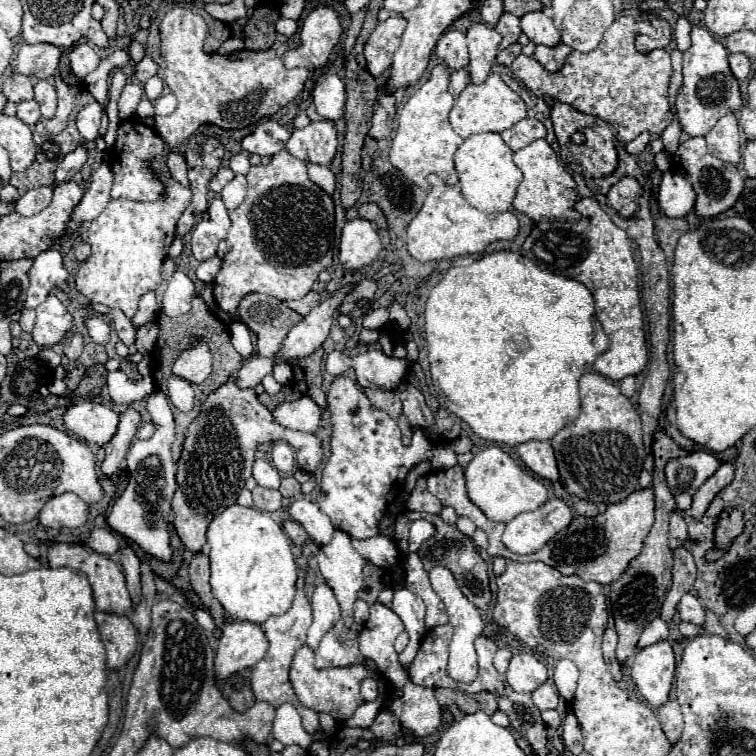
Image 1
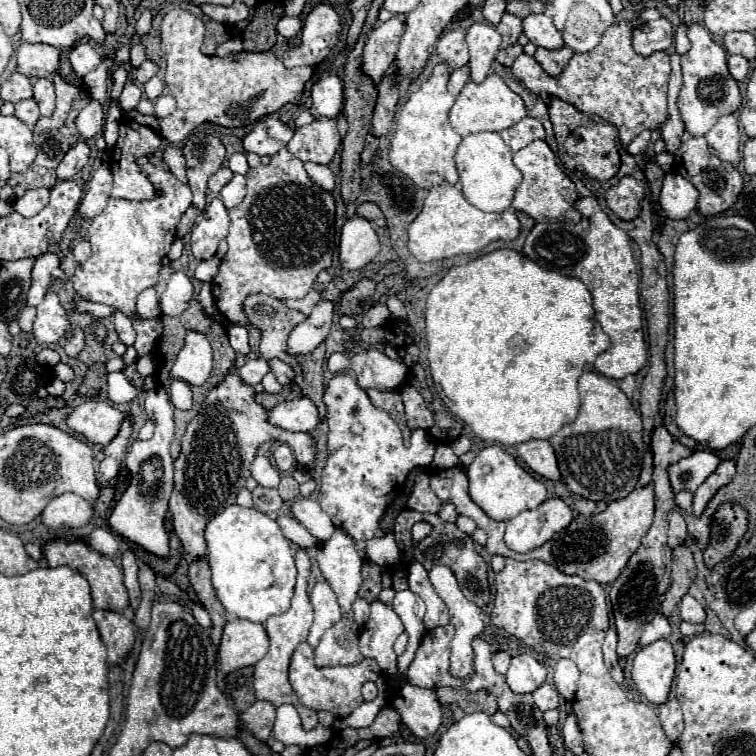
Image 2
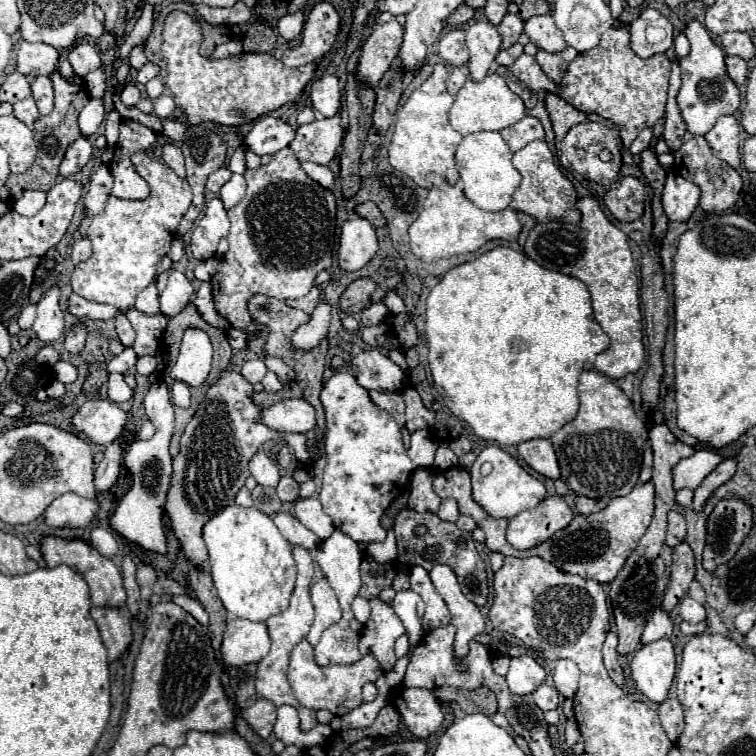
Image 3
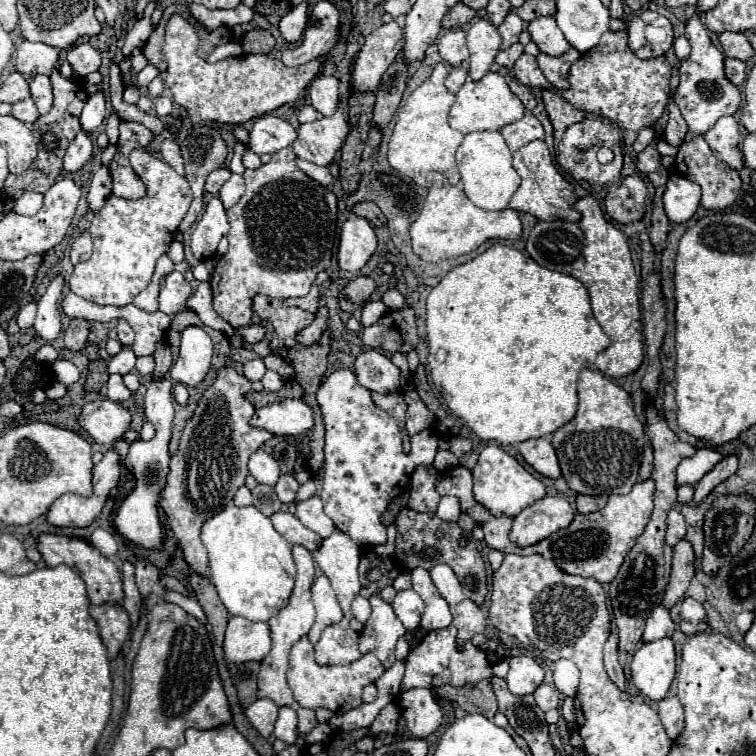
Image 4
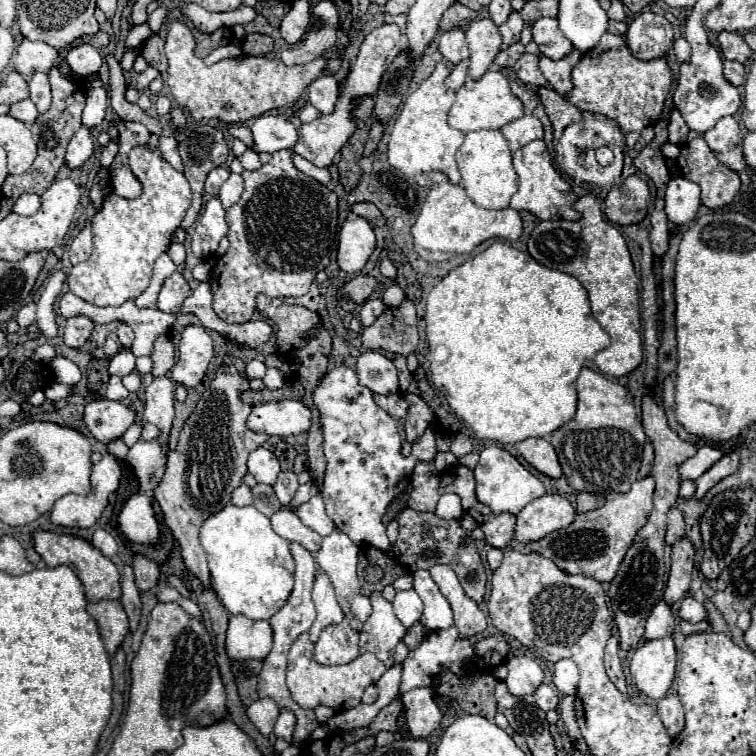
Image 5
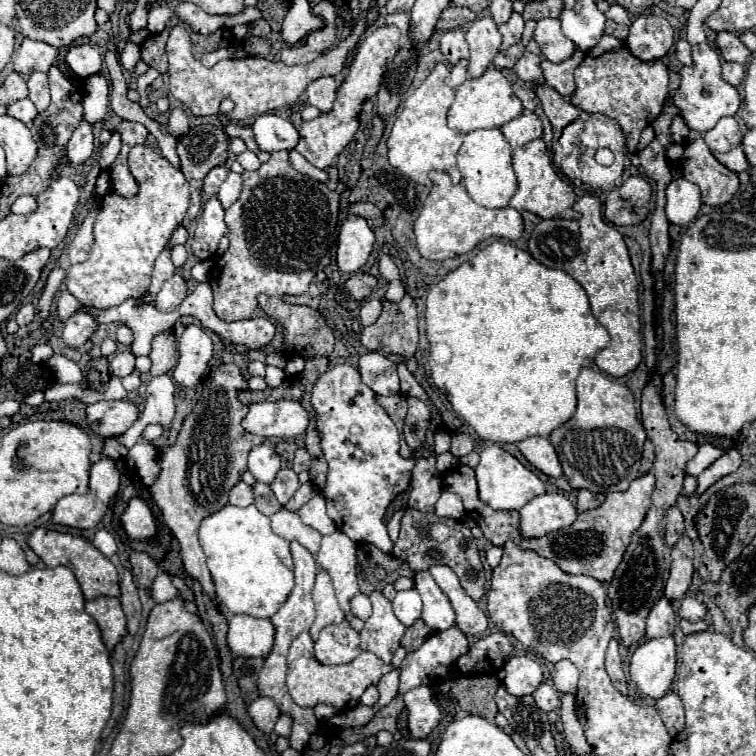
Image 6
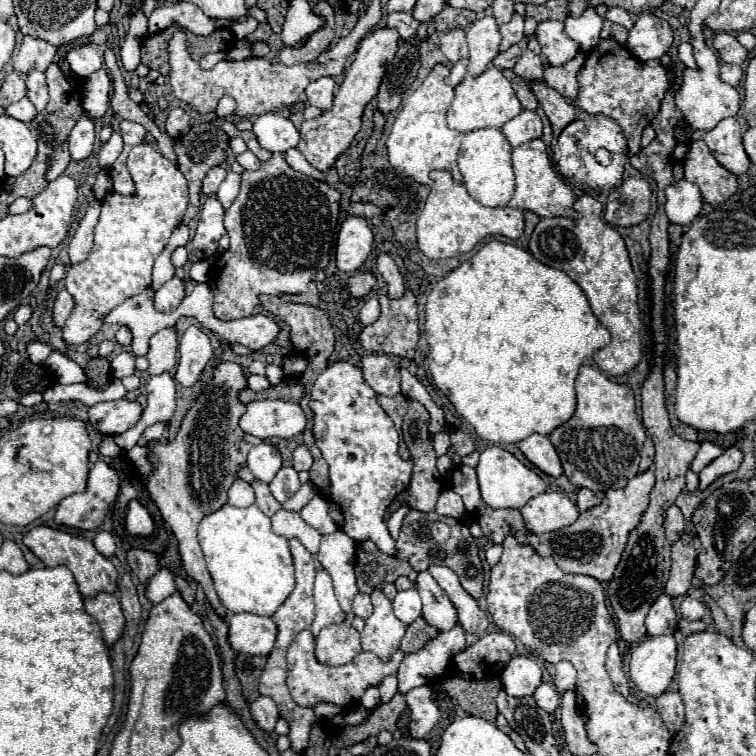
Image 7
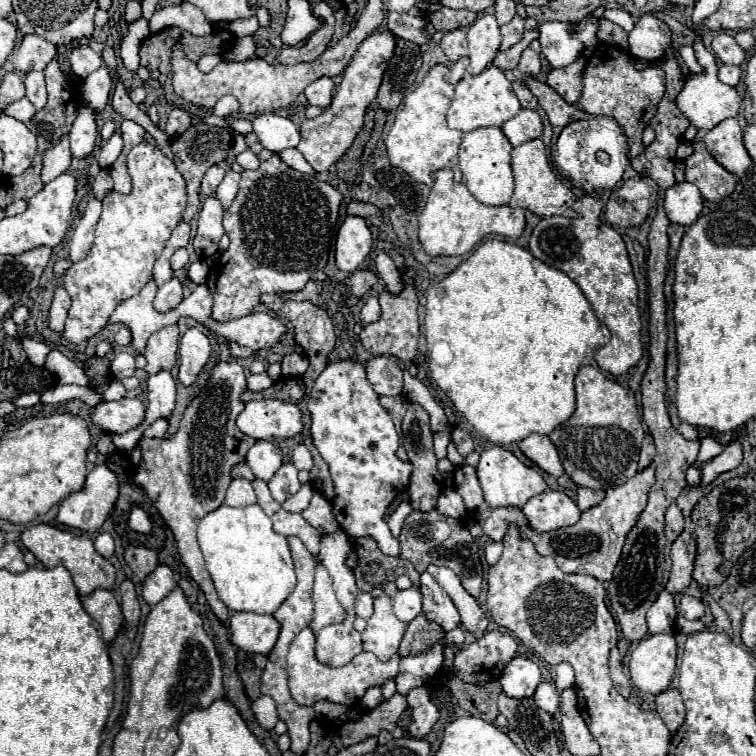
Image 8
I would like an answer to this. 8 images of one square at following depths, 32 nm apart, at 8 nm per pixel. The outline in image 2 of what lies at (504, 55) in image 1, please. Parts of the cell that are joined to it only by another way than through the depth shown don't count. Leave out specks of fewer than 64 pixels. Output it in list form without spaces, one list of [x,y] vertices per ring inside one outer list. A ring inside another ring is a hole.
[[[512,44],[512,46],[508,46],[508,48],[504,48],[504,50],[498,52],[496,62],[504,64],[504,66],[510,66],[520,54],[522,54],[522,46],[520,44]]]

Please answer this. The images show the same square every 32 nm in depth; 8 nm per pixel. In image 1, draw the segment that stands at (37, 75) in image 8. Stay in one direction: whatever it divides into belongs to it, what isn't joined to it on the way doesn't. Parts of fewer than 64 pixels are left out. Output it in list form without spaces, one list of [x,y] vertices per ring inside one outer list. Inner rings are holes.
[[[40,80],[34,86],[36,92],[36,102],[40,104],[42,118],[52,118],[56,112],[56,88],[50,80]]]

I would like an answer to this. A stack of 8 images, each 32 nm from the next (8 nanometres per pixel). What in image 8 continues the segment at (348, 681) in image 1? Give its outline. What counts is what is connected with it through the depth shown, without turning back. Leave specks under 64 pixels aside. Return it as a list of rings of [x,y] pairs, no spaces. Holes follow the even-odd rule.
[[[304,628],[294,638],[294,642],[290,644],[290,650],[288,650],[288,686],[290,686],[290,694],[300,706],[312,706],[318,700],[330,700],[334,704],[356,706],[358,700],[364,696],[364,692],[368,688],[382,686],[384,680],[396,676],[400,658],[402,658],[400,654],[394,654],[388,662],[382,662],[372,652],[362,652],[342,668],[324,666],[314,656],[314,634],[312,634],[312,630]]]

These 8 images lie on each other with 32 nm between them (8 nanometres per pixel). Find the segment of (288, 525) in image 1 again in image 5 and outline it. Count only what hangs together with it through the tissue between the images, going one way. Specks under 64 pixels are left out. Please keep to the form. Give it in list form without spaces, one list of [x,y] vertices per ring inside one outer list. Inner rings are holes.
[[[280,510],[270,520],[272,520],[274,532],[280,534],[282,538],[286,538],[288,542],[298,542],[310,552],[316,552],[320,548],[322,536],[318,532],[310,530],[308,526],[304,526],[292,510]]]

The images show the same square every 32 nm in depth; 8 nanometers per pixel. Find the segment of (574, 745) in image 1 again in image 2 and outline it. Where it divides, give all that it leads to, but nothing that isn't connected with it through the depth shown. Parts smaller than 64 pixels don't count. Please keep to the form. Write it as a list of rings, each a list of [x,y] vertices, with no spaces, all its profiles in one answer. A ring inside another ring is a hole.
[[[570,714],[562,726],[562,738],[564,738],[564,744],[574,752],[574,754],[582,754],[584,752],[584,746],[582,746],[582,734],[580,734],[580,728],[578,728],[578,722],[576,722],[576,716]]]

